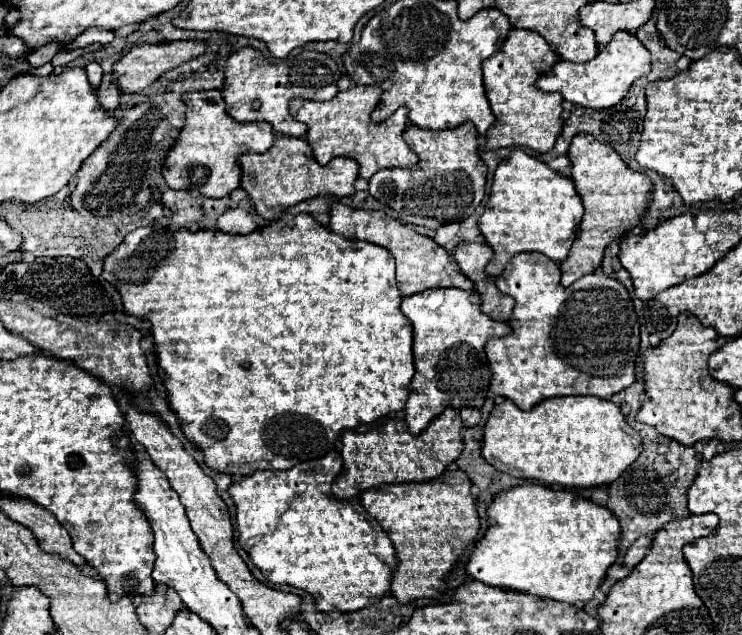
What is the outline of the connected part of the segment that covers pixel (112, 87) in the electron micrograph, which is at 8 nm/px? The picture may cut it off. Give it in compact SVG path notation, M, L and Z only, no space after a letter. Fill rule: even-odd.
M104 74L102 78L102 84L98 88L98 102L108 110L116 110L118 106L118 100L120 100L120 90L116 90L116 78L112 74Z

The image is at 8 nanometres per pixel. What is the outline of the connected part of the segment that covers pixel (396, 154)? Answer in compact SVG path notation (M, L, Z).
M352 86L346 92L338 92L328 102L312 102L312 100L292 100L290 114L308 126L306 140L314 152L318 164L326 166L336 156L346 156L358 162L360 178L370 180L372 174L384 168L412 168L418 162L418 156L404 142L402 132L408 124L408 110L400 108L382 124L374 124L370 120L372 110L378 104L380 88L376 86Z

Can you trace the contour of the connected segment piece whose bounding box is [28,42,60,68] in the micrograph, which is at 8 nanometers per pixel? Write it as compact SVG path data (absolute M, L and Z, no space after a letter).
M50 42L50 44L46 44L46 46L42 46L42 48L38 48L38 50L34 50L34 52L30 52L28 54L28 62L32 64L32 66L44 66L44 64L48 64L52 58L54 58L54 54L60 50L60 46L56 44L56 42Z

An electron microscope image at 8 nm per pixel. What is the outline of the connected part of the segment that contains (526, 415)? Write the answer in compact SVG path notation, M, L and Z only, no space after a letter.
M592 396L550 398L528 412L504 400L490 412L482 440L482 456L496 470L514 478L576 488L596 488L614 482L640 452L642 438L628 426L620 408L610 400Z

